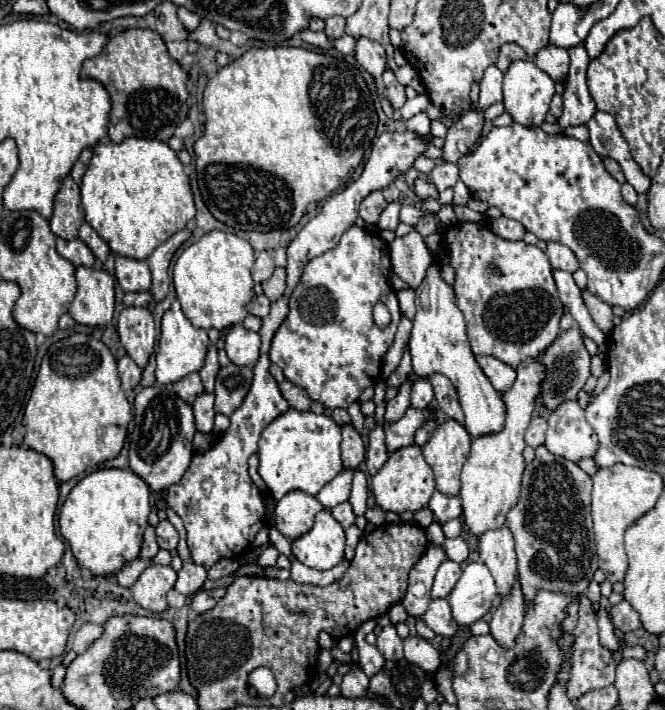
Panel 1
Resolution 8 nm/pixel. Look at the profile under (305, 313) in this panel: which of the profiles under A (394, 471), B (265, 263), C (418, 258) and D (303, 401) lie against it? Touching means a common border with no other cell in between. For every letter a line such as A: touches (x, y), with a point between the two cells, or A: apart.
A: apart
B: apart
C: touches (390, 258)
D: touches (300, 388)

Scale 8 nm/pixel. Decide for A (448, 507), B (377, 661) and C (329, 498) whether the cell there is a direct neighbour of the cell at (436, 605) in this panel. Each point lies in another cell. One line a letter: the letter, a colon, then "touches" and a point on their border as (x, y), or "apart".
A: apart
B: apart
C: apart

